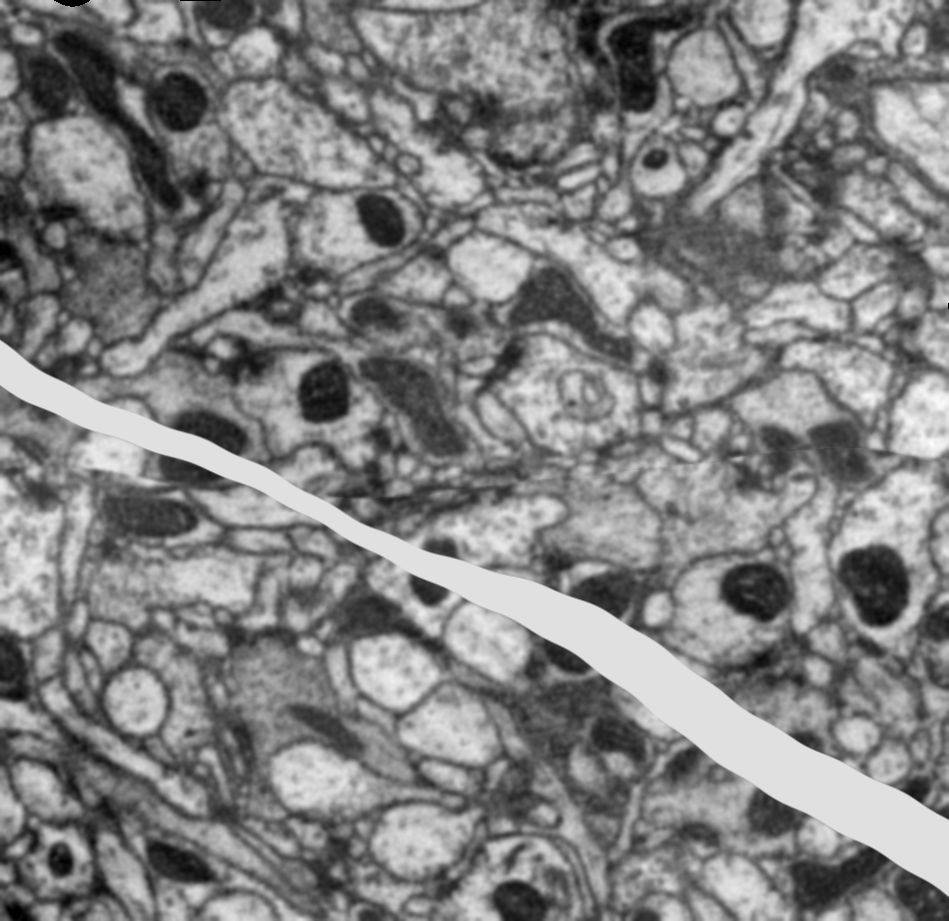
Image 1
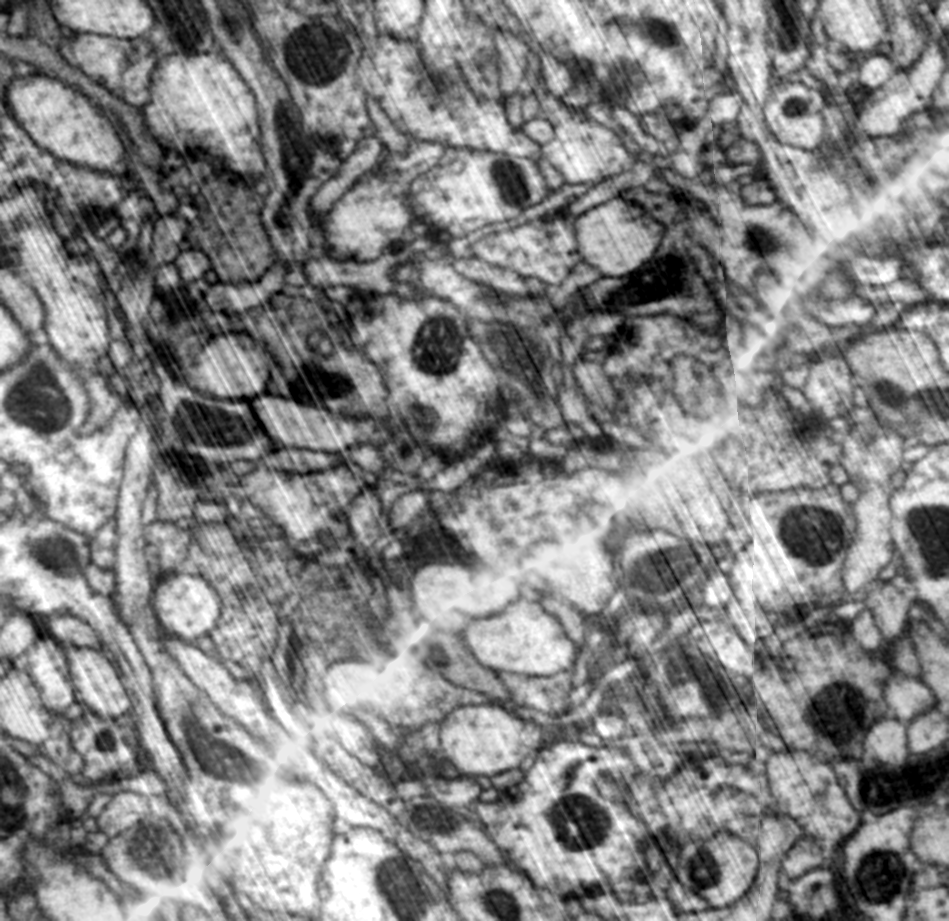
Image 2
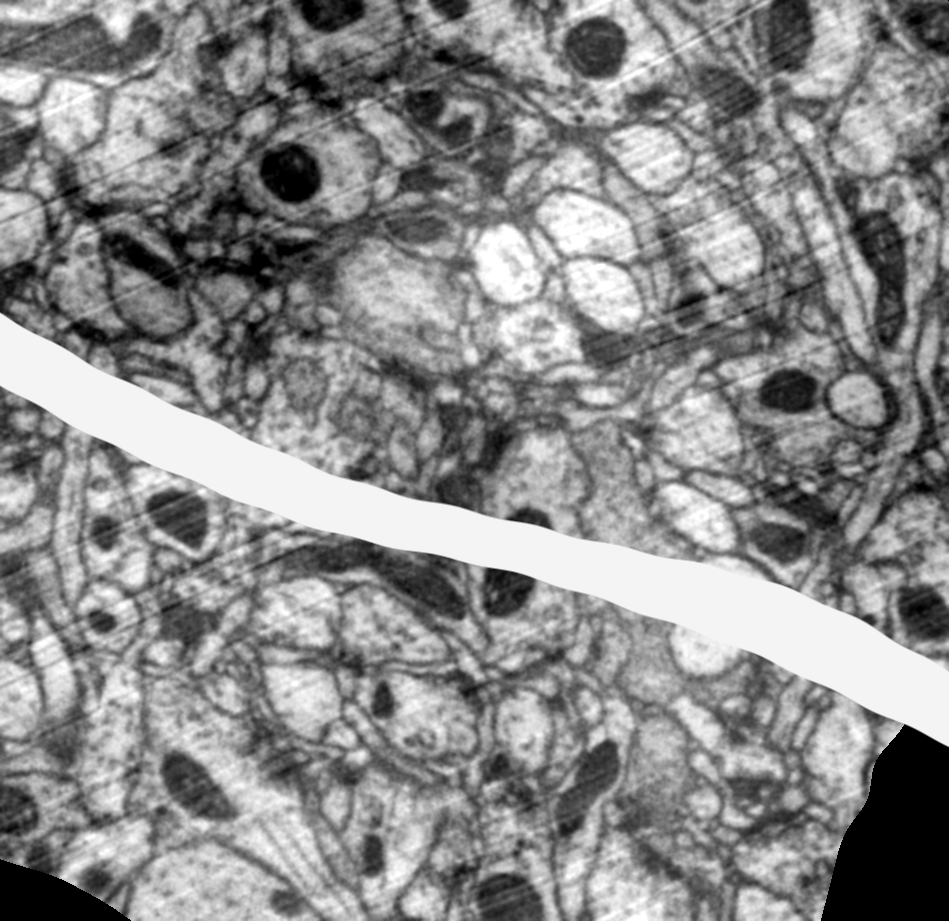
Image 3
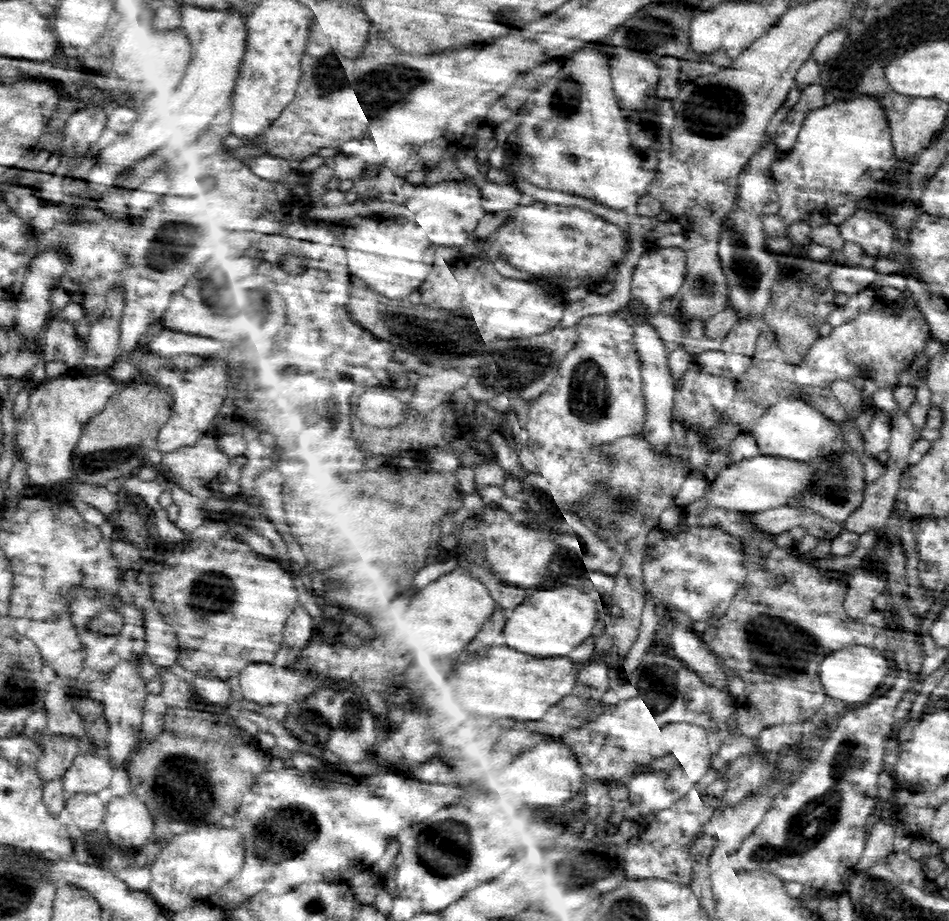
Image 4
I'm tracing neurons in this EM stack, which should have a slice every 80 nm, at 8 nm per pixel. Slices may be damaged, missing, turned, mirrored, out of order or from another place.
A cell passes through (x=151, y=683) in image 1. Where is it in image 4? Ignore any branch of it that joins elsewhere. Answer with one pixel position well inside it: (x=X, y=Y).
(x=851, y=675)

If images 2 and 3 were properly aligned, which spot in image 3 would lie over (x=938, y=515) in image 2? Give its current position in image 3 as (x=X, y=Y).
(x=162, y=149)

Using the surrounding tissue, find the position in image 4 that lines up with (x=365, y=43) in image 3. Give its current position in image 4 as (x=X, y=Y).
(x=228, y=749)

